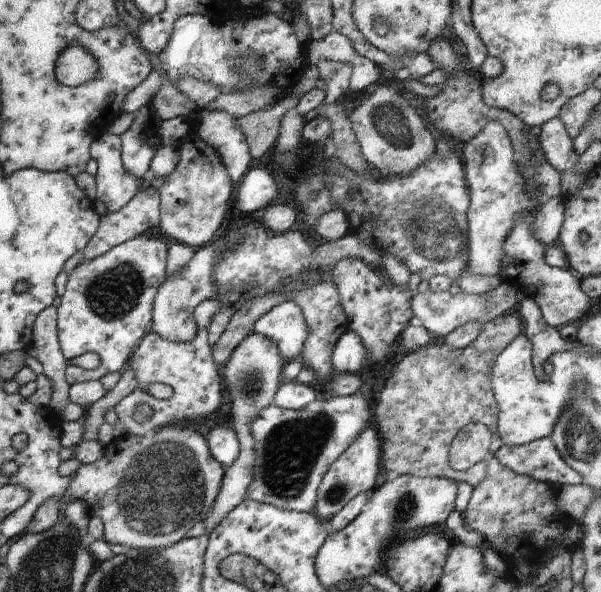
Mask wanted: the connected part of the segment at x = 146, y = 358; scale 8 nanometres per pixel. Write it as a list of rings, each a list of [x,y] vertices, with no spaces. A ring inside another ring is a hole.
[[[209,299],[195,308],[194,319],[198,329],[195,336],[187,342],[170,341],[153,332],[147,333],[140,340],[127,364],[135,371],[138,387],[113,408],[122,424],[125,437],[151,434],[152,431],[166,426],[195,424],[199,422],[199,418],[209,416],[220,406],[219,368],[214,361],[212,346],[208,340],[208,326],[218,314],[219,306],[215,299]],[[153,382],[171,386],[173,396],[169,399],[153,397],[145,389],[147,384]],[[140,404],[149,404],[153,409],[152,418],[143,423],[135,421],[135,409]]]

